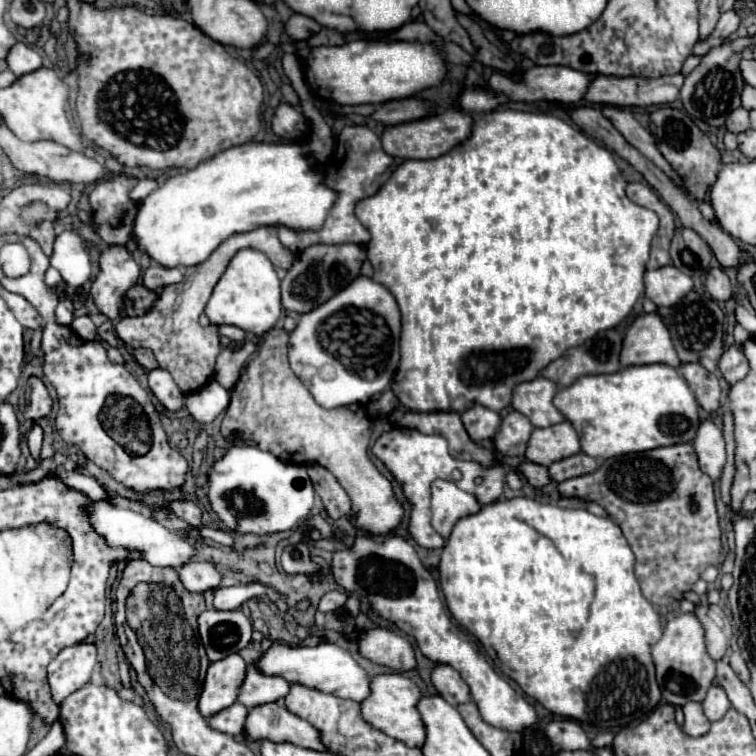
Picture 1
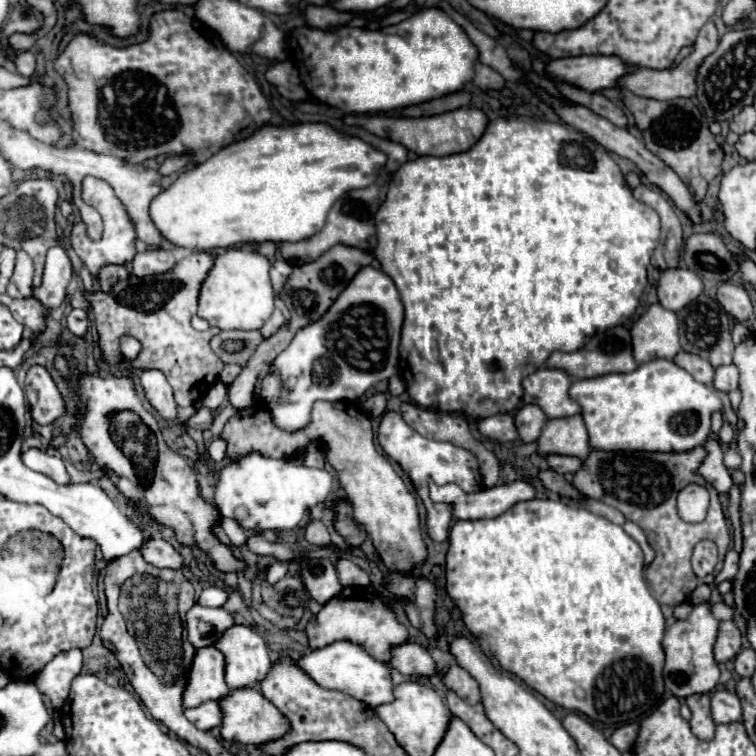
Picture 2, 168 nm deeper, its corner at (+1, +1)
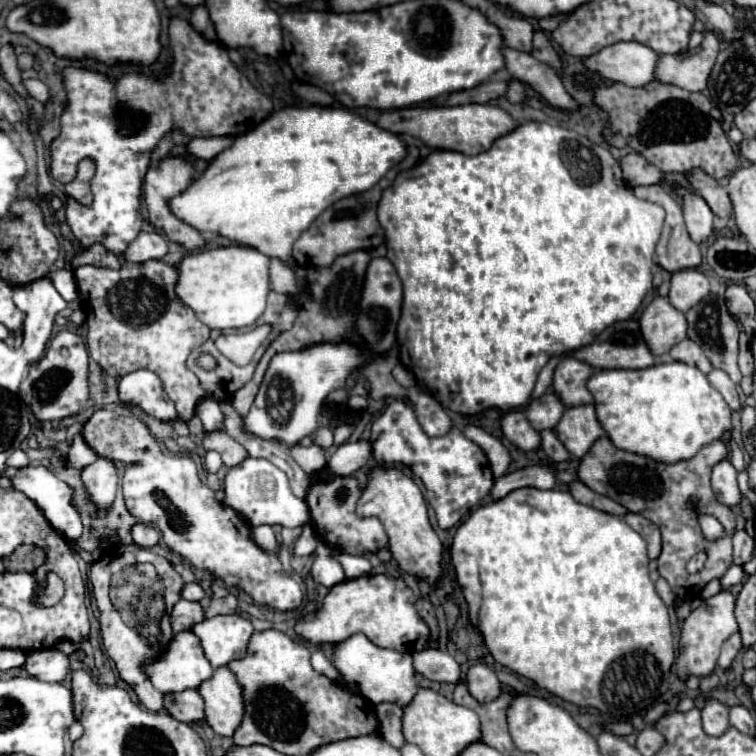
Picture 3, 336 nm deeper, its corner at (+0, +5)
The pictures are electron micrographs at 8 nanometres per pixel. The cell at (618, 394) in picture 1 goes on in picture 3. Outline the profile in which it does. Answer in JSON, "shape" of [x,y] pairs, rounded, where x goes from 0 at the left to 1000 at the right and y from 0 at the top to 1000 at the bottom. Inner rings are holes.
{"shape":[[[869,480],[848,491],[795,488],[776,507],[787,525],[790,552],[813,591],[864,604],[866,610],[896,612],[948,583],[967,570],[967,541],[940,512],[935,496],[906,480]]]}

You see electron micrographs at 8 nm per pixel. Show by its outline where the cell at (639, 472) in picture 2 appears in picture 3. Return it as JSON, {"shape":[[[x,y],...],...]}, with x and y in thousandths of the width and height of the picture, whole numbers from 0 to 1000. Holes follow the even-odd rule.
{"shape":[[[795,578],[784,586],[779,599],[769,607],[766,615],[766,634],[784,647],[787,652],[803,655],[811,663],[829,671],[835,679],[845,679],[853,687],[864,689],[877,708],[877,729],[869,739],[872,758],[888,779],[896,784],[898,792],[917,792],[927,784],[927,779],[940,769],[951,766],[967,747],[967,708],[972,702],[972,681],[964,671],[954,668],[946,660],[946,652],[940,647],[940,620],[951,610],[962,604],[962,591],[956,583],[943,583],[940,589],[930,591],[917,607],[898,610],[898,612],[872,612],[858,604],[832,599],[824,594],[816,594],[806,578]],[[925,681],[946,681],[959,694],[959,710],[951,716],[933,716],[922,692]],[[930,729],[935,734],[933,750],[927,758],[906,761],[906,745],[919,734]]]}

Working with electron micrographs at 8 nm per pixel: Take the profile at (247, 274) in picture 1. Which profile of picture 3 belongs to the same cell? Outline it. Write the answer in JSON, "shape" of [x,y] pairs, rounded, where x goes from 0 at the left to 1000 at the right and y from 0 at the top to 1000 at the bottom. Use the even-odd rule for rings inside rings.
{"shape":[[[303,324],[287,329],[271,329],[263,335],[245,337],[234,351],[234,393],[250,403],[266,427],[276,435],[316,435],[332,433],[351,411],[351,398],[356,388],[356,340],[343,335],[335,327],[324,324]]]}

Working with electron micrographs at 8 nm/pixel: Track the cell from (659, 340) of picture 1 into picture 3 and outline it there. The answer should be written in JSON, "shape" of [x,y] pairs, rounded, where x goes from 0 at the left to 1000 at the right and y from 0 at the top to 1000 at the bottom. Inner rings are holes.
{"shape":[[[866,393],[845,419],[851,448],[858,462],[877,472],[885,462],[909,446],[909,425],[901,411],[896,411],[882,393]]]}

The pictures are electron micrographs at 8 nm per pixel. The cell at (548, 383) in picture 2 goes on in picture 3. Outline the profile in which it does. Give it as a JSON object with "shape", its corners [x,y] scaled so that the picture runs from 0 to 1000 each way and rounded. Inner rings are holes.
{"shape":[[[745,472],[731,496],[731,515],[750,538],[784,533],[784,522],[776,515],[776,501],[782,499],[784,485],[763,478],[761,472]]]}

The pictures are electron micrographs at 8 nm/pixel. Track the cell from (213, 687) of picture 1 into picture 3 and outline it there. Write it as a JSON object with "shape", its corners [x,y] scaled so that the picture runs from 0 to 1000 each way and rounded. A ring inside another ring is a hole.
{"shape":[[[253,835],[229,837],[229,848],[224,848],[224,858],[218,858],[218,864],[213,864],[213,869],[208,869],[208,874],[197,874],[187,885],[194,890],[202,909],[210,911],[213,917],[261,911],[263,903],[269,903],[271,898],[276,898],[282,893],[282,882],[271,872],[266,851]]]}

